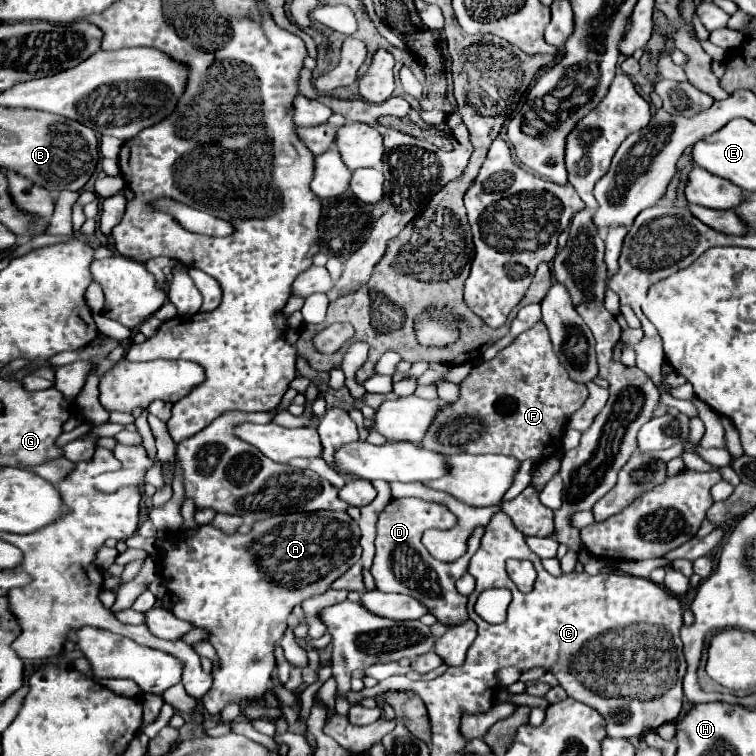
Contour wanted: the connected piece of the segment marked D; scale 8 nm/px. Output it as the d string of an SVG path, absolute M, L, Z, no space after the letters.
M394 498L378 518L376 524L376 556L372 564L372 576L376 580L376 588L382 592L400 592L414 596L420 600L444 626L460 626L468 620L466 602L454 582L466 572L472 554L480 548L480 540L484 534L482 526L476 526L468 538L468 550L456 562L440 562L430 556L430 552L420 542L426 528L450 530L458 524L456 514L452 514L446 506L436 502L426 502L420 498Z

